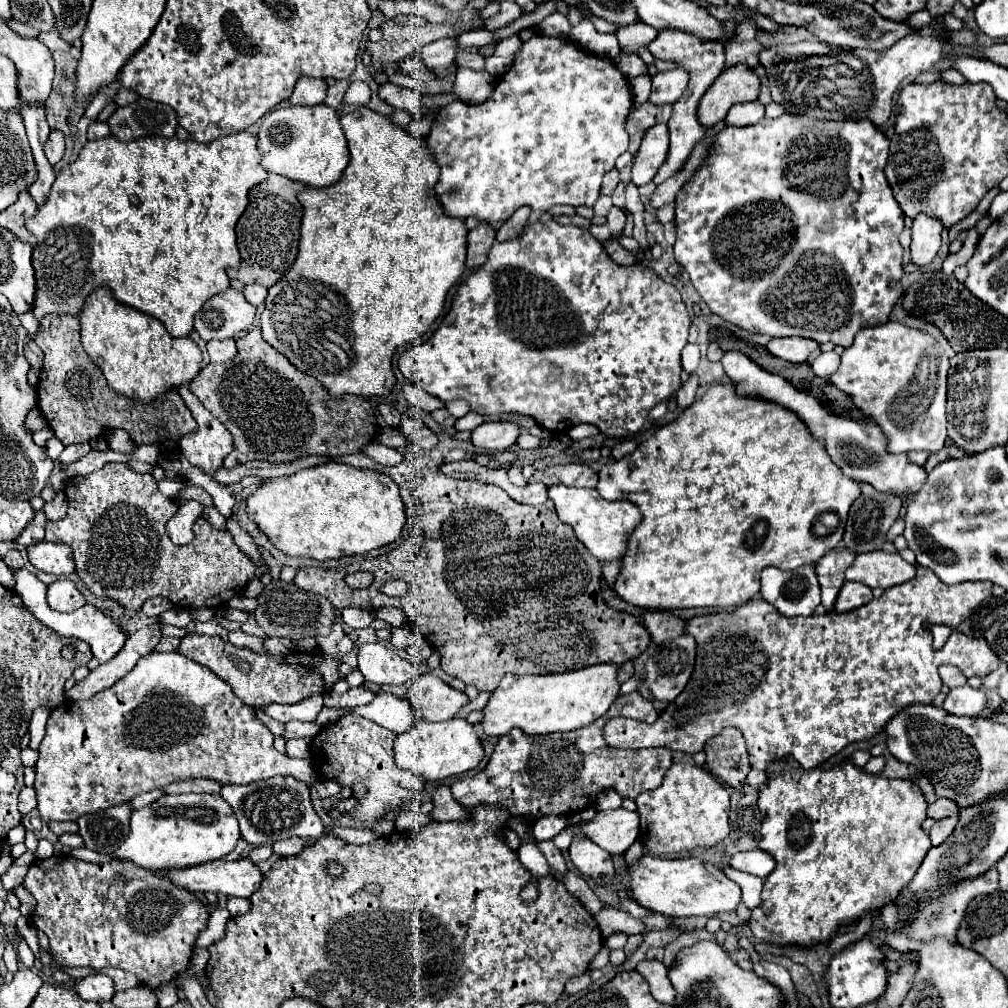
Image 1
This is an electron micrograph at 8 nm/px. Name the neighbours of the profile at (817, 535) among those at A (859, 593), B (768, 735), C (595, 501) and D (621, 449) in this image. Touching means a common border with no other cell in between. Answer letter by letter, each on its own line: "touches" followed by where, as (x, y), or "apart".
A: apart
B: touches (746, 602)
C: touches (632, 503)
D: touches (626, 454)

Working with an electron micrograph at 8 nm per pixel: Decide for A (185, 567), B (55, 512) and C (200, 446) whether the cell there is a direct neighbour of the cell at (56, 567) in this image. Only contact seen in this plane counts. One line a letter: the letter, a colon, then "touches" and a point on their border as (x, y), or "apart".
A: touches (68, 545)
B: apart
C: apart

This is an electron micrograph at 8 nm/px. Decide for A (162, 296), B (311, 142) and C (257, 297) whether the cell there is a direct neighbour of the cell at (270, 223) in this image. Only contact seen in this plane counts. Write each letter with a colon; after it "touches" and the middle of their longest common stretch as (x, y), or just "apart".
A: touches (236, 224)
B: touches (288, 178)
C: touches (259, 284)

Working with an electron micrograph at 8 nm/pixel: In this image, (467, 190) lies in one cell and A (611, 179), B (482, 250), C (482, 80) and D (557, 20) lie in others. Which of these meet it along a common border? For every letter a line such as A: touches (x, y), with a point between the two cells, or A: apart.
A: touches (603, 177)
B: touches (486, 221)
C: touches (480, 103)
D: touches (551, 36)

